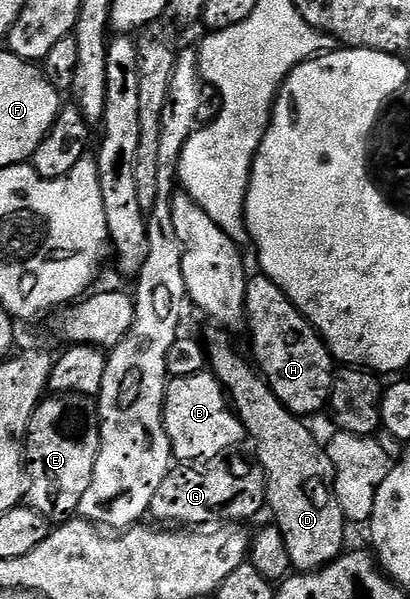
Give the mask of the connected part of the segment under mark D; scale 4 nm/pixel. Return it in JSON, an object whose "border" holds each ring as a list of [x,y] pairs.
{"border":[[[210,328],[207,342],[207,365],[217,382],[225,390],[225,396],[231,402],[231,408],[241,420],[248,440],[253,440],[257,448],[256,460],[265,473],[265,500],[268,512],[273,512],[272,520],[283,531],[283,540],[287,543],[287,552],[291,554],[291,563],[299,573],[314,573],[316,569],[329,565],[335,558],[346,552],[345,528],[347,522],[343,515],[343,507],[339,507],[339,499],[335,495],[335,471],[329,458],[328,448],[317,442],[317,437],[308,429],[306,422],[296,417],[271,391],[268,381],[255,368],[254,362],[245,357],[233,346],[228,332],[220,328]]]}

